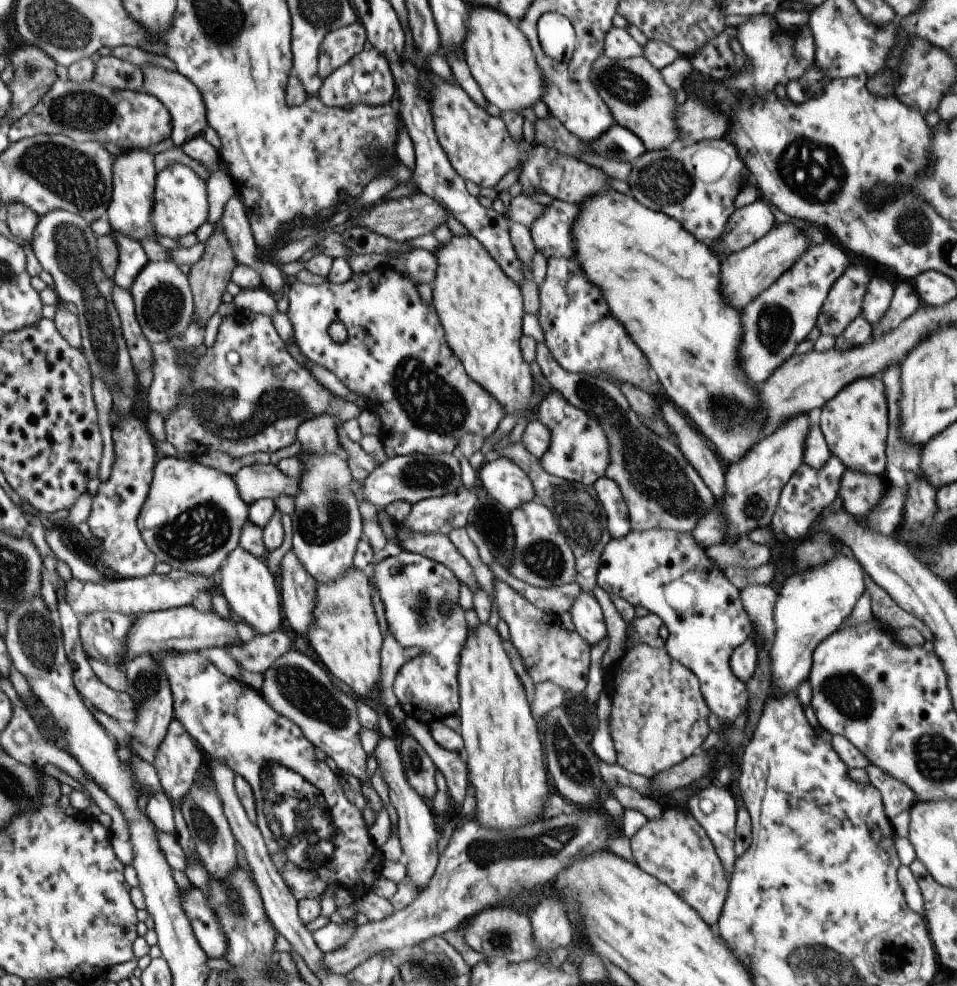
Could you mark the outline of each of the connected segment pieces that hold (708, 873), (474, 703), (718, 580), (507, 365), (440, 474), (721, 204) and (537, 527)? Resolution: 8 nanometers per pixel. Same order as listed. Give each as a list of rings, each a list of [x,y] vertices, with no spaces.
[[[664,810],[659,818],[648,819],[629,839],[634,864],[643,872],[654,876],[668,886],[683,902],[699,915],[705,924],[711,926],[718,918],[726,899],[729,877],[723,870],[707,833],[688,810]]]
[[[478,623],[476,628],[468,630],[463,646],[460,650],[458,667],[456,672],[458,684],[458,712],[460,724],[460,735],[463,743],[463,755],[465,756],[466,767],[468,770],[469,783],[473,784],[475,790],[475,800],[477,800],[477,808],[475,808],[475,818],[481,826],[485,828],[495,828],[495,830],[507,830],[507,828],[519,828],[529,823],[542,820],[542,808],[546,803],[546,798],[549,796],[547,793],[547,781],[545,777],[548,775],[546,767],[543,766],[543,758],[541,758],[541,746],[539,745],[539,738],[537,737],[537,730],[535,729],[535,720],[531,716],[529,710],[529,703],[525,699],[525,692],[521,687],[519,677],[509,663],[509,658],[505,654],[505,650],[501,647],[501,639],[497,631],[487,623]]]
[[[663,528],[663,529],[649,529],[646,531],[634,531],[633,529],[627,531],[625,536],[621,538],[614,539],[609,535],[609,540],[605,543],[605,546],[602,548],[600,552],[600,557],[598,560],[597,570],[596,570],[596,584],[599,588],[602,588],[605,592],[614,594],[615,596],[619,596],[625,600],[625,602],[629,602],[631,606],[633,606],[637,612],[647,612],[651,614],[655,614],[661,619],[663,625],[668,630],[668,636],[664,640],[664,649],[666,653],[673,659],[682,664],[685,668],[688,668],[697,678],[699,683],[699,688],[707,705],[707,708],[717,716],[717,718],[721,718],[721,720],[725,720],[725,722],[735,722],[737,718],[746,710],[746,688],[744,684],[736,679],[735,676],[732,675],[732,672],[729,668],[729,659],[731,653],[737,648],[741,643],[743,643],[747,638],[753,637],[753,625],[749,620],[743,605],[741,604],[740,594],[730,580],[725,578],[725,575],[721,572],[720,568],[717,568],[717,565],[714,562],[711,562],[704,553],[704,550],[697,546],[691,535],[689,533],[679,534],[673,532],[671,529]]]
[[[453,235],[450,240],[447,240],[447,242],[443,244],[439,243],[433,254],[436,260],[436,269],[434,279],[431,282],[431,304],[435,314],[437,315],[439,324],[441,325],[441,328],[443,328],[444,337],[448,347],[459,359],[459,362],[462,364],[467,376],[471,380],[474,380],[475,384],[478,384],[482,389],[487,391],[489,394],[492,394],[492,397],[503,407],[504,416],[531,418],[535,412],[530,410],[529,405],[530,394],[532,393],[532,386],[534,382],[529,369],[529,364],[523,360],[520,351],[520,338],[523,335],[521,325],[524,312],[522,306],[522,294],[519,286],[517,286],[512,280],[509,280],[509,277],[505,276],[505,273],[499,268],[499,265],[491,258],[491,256],[489,256],[489,254],[487,254],[487,251],[485,248],[483,248],[483,245],[471,235]]]
[[[411,453],[399,455],[379,463],[362,482],[351,481],[350,489],[357,502],[363,499],[371,502],[377,509],[383,509],[390,502],[403,500],[410,505],[429,497],[438,497],[455,491],[462,484],[458,460],[451,453],[422,455]]]
[[[724,138],[683,143],[675,140],[667,148],[645,150],[631,163],[626,177],[628,194],[639,204],[643,202],[643,206],[676,220],[707,248],[718,243],[727,217],[736,209],[733,199],[739,186],[750,175],[735,147]]]
[[[533,498],[508,511],[508,519],[513,533],[508,573],[513,578],[529,586],[544,589],[573,582],[574,556],[560,531],[562,520],[553,511]]]

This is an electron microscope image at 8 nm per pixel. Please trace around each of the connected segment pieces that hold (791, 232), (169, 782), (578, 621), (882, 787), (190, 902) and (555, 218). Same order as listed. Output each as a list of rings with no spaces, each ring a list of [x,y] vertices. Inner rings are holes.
[[[791,223],[777,224],[771,230],[744,249],[727,255],[720,262],[718,284],[726,302],[734,309],[741,310],[756,296],[759,296],[780,274],[783,274],[806,251],[811,243],[805,235]]]
[[[175,718],[171,719],[160,745],[156,748],[156,753],[150,759],[150,763],[157,773],[161,790],[164,791],[164,795],[172,804],[172,810],[173,807],[180,808],[183,797],[191,788],[201,766],[201,753],[179,721]]]
[[[579,591],[568,610],[574,631],[591,646],[606,636],[603,615],[591,593]]]
[[[867,765],[864,771],[868,783],[879,793],[884,815],[889,822],[896,814],[908,810],[916,802],[909,786],[884,773],[875,765]]]
[[[178,889],[183,914],[186,914],[191,930],[206,958],[223,958],[227,952],[227,939],[219,919],[212,911],[201,889]]]
[[[553,199],[545,206],[529,226],[529,234],[534,249],[548,258],[571,257],[574,252],[574,241],[570,237],[571,223],[577,216],[578,206],[575,203],[566,203]]]

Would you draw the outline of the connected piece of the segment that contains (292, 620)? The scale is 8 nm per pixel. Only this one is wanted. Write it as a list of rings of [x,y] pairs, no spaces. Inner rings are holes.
[[[291,549],[283,554],[279,568],[277,585],[283,614],[292,630],[303,636],[311,622],[315,580]]]

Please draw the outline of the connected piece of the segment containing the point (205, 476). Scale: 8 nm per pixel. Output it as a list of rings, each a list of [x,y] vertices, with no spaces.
[[[163,456],[154,462],[152,479],[139,509],[136,527],[157,562],[165,562],[172,569],[211,579],[216,577],[227,554],[238,545],[240,528],[247,518],[248,505],[242,501],[234,480],[229,475],[211,468],[207,459],[196,463],[193,459]]]

